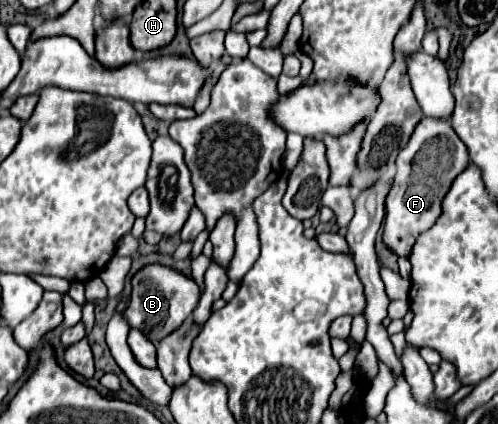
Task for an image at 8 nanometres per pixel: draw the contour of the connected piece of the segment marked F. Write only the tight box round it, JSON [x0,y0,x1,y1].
[382,118,470,258]

